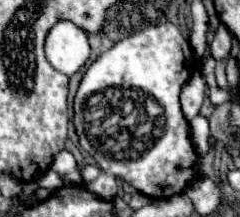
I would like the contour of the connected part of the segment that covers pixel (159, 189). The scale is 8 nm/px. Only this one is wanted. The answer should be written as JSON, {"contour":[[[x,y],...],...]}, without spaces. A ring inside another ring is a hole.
{"contour":[[[163,23],[115,43],[87,67],[73,103],[73,125],[81,147],[99,163],[105,175],[123,179],[151,199],[167,199],[183,193],[199,169],[199,155],[191,143],[191,127],[179,107],[179,91],[191,77],[193,63],[195,57],[189,41],[175,25]],[[133,113],[145,113],[145,121],[133,121]]]}

